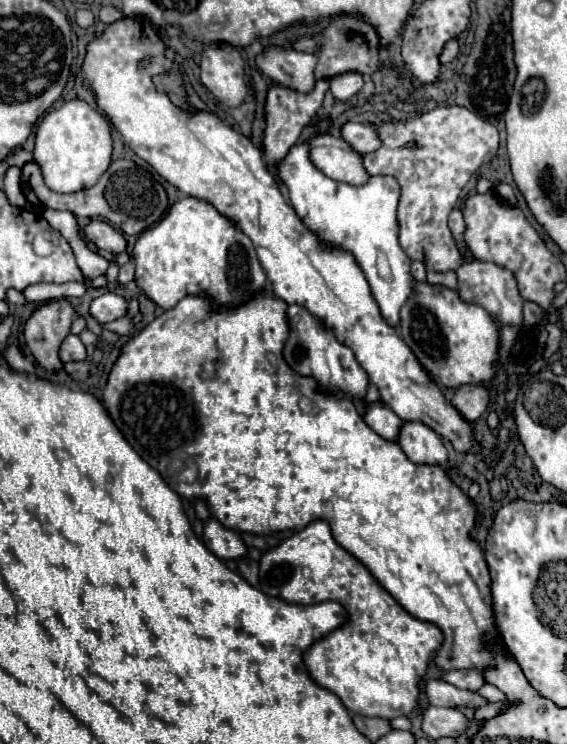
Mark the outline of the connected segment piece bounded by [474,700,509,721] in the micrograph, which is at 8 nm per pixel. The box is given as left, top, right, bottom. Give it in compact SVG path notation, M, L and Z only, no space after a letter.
M507 700L502 702L497 702L496 704L488 704L478 708L474 714L474 720L483 721L488 720L506 710L508 708L509 703Z

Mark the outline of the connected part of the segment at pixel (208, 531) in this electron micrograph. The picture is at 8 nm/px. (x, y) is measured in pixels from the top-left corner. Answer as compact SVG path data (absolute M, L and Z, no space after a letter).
M210 518L204 528L204 544L220 560L230 560L246 554L246 544L236 530L224 528L216 518Z

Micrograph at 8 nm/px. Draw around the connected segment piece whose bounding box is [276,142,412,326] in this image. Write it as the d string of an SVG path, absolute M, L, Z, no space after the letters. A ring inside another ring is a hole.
M308 142L296 144L292 152L280 164L276 164L276 178L290 188L288 198L302 218L302 222L318 234L320 240L328 244L338 244L344 250L352 252L356 262L360 264L370 288L376 298L382 316L390 326L398 326L398 312L402 304L408 300L412 292L412 274L410 274L410 258L398 244L398 222L396 222L396 206L400 198L400 186L392 176L374 176L372 182L364 186L350 186L338 180L332 180L320 172L310 156ZM386 256L390 266L390 278L382 278L378 274L378 258Z

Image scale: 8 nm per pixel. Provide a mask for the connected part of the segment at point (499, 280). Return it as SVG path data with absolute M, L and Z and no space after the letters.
M474 258L470 262L462 262L460 268L456 268L456 274L458 274L458 292L462 300L482 306L492 318L500 320L500 324L522 324L524 298L520 296L516 278L510 270Z

